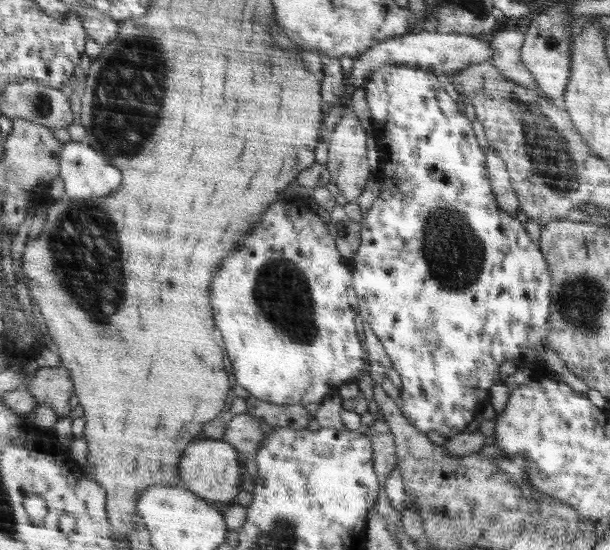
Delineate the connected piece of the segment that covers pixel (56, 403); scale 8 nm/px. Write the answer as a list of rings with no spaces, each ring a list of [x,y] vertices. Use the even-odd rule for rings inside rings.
[[[63,363],[56,368],[40,367],[34,377],[25,377],[25,386],[29,393],[39,399],[41,405],[53,407],[58,412],[60,419],[74,414],[73,407],[70,406],[70,399],[72,399],[74,393],[76,394],[74,380],[69,367],[66,367]]]

